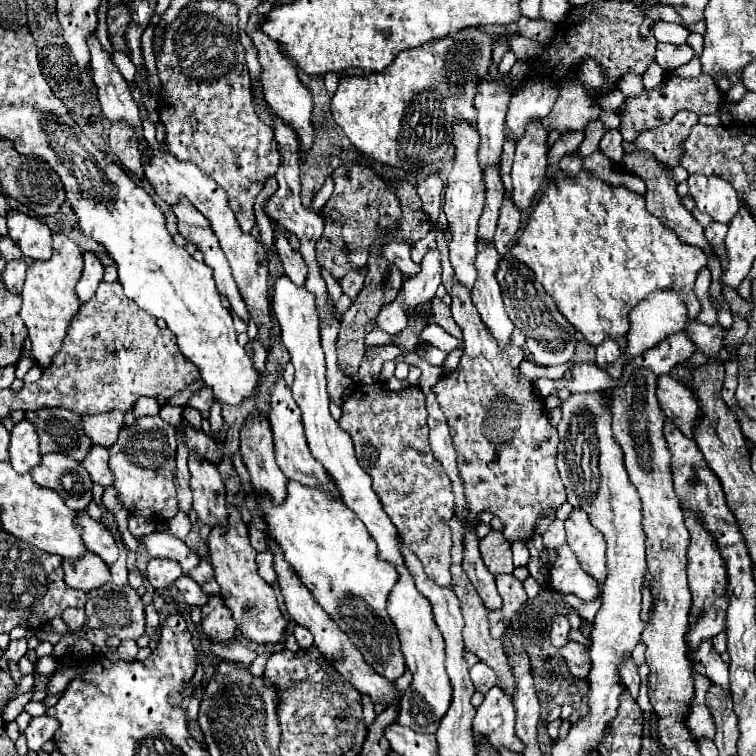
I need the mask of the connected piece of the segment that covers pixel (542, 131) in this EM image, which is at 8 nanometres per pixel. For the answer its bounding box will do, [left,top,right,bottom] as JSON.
[512,120,548,210]

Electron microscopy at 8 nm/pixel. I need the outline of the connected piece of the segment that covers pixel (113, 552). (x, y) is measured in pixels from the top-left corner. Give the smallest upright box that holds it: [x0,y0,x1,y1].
[78,514,118,566]

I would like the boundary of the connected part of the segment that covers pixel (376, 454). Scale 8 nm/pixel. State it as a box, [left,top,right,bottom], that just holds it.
[340,382,454,588]

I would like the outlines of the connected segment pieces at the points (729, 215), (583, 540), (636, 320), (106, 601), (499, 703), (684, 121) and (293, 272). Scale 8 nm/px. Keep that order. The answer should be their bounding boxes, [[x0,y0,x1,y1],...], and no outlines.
[[688,174,740,224],[566,508,606,584],[624,290,690,364],[84,582,144,640],[474,688,524,752],[623,112,698,168],[274,236,308,286]]

